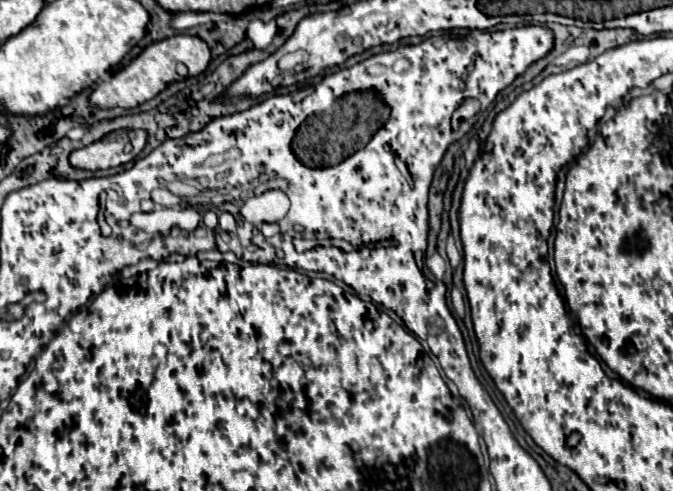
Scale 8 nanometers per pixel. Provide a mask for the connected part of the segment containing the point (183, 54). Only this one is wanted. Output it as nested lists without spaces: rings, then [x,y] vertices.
[[[178,34],[178,36],[164,38],[160,42],[154,42],[154,44],[146,46],[140,52],[140,56],[136,56],[128,66],[118,70],[104,84],[96,86],[92,90],[88,102],[92,106],[96,106],[96,108],[116,108],[116,106],[128,108],[128,110],[136,108],[136,106],[152,100],[158,92],[162,92],[166,88],[166,84],[182,80],[182,76],[176,72],[178,64],[186,66],[188,76],[198,76],[210,64],[210,48],[208,48],[208,44],[198,36],[186,36],[186,34]]]

